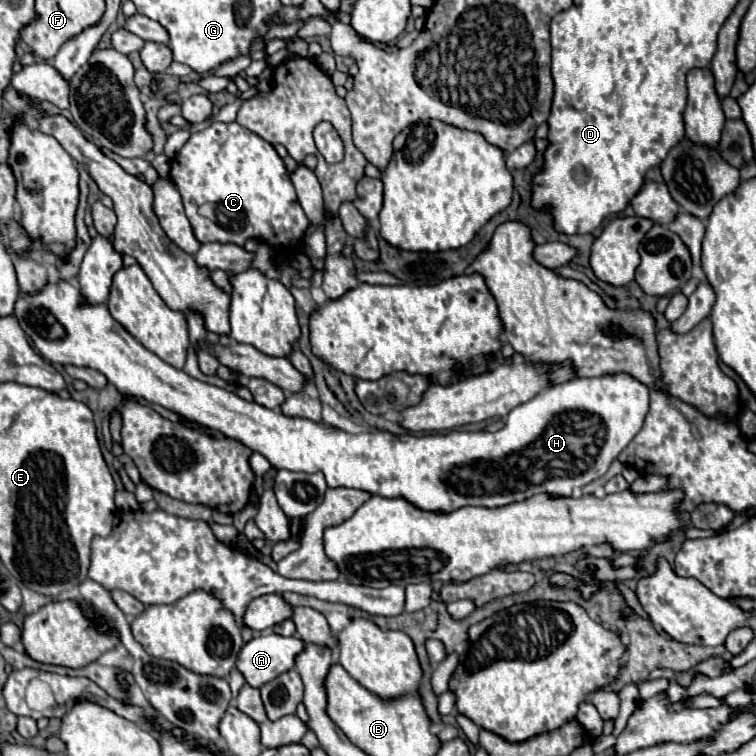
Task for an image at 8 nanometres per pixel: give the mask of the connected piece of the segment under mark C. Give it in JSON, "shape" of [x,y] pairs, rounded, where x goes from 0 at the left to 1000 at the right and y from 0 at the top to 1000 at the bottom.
{"shape":[[[282,160],[276,168],[253,176],[242,197],[226,210],[224,234],[242,261],[245,282],[253,292],[255,308],[263,321],[284,319],[324,327],[329,316],[340,316],[356,324],[366,335],[366,340],[398,332],[398,319],[403,306],[411,300],[411,292],[406,290],[393,266],[377,216],[358,189],[353,189],[335,173],[319,168],[316,163]]]}

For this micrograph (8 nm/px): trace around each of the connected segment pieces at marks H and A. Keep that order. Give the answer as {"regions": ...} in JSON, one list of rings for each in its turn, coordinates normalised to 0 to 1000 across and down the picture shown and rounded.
{"regions":[[[[78,369],[75,374],[62,374],[57,382],[52,382],[49,388],[41,388],[41,390],[25,390],[22,401],[20,401],[20,411],[17,411],[17,419],[25,425],[28,435],[33,438],[36,446],[44,448],[46,454],[46,462],[54,467],[57,475],[67,478],[67,480],[78,480],[78,483],[102,483],[102,485],[120,485],[120,488],[128,488],[134,491],[144,507],[149,507],[160,520],[165,522],[179,522],[179,525],[192,525],[194,530],[200,533],[208,533],[224,544],[231,544],[253,557],[261,557],[263,562],[271,562],[282,570],[290,570],[295,573],[298,578],[306,578],[306,581],[313,581],[319,583],[321,589],[327,589],[329,594],[335,597],[343,597],[345,602],[351,602],[358,612],[361,620],[382,620],[382,623],[403,623],[403,626],[419,626],[419,623],[427,623],[430,634],[433,634],[433,642],[446,647],[446,644],[462,644],[462,647],[475,647],[475,649],[485,649],[491,655],[501,655],[501,657],[509,657],[509,660],[528,660],[533,657],[536,663],[544,663],[544,668],[549,668],[552,673],[565,673],[570,679],[597,679],[597,673],[610,673],[610,671],[618,671],[618,668],[626,668],[626,671],[647,671],[647,673],[655,673],[655,671],[665,671],[665,668],[676,668],[681,663],[694,663],[697,657],[705,657],[705,655],[713,655],[713,652],[724,652],[726,657],[755,657],[755,649],[758,644],[774,644],[776,639],[798,631],[806,620],[806,615],[816,607],[816,602],[832,589],[832,583],[845,573],[845,567],[851,565],[851,557],[853,557],[853,549],[858,544],[858,515],[840,504],[837,499],[827,496],[827,493],[819,493],[819,496],[800,496],[800,499],[784,499],[784,501],[758,501],[758,504],[750,504],[745,509],[731,509],[731,512],[724,512],[718,517],[713,517],[702,530],[681,538],[673,552],[671,552],[671,560],[665,567],[655,570],[655,573],[647,573],[647,570],[631,570],[631,573],[620,573],[620,570],[597,570],[591,575],[560,575],[560,578],[552,578],[552,575],[520,575],[520,573],[512,573],[512,570],[496,570],[496,573],[475,573],[475,575],[464,575],[464,573],[456,573],[456,570],[448,570],[443,565],[435,565],[430,560],[417,560],[417,557],[406,557],[406,554],[398,554],[398,552],[380,552],[374,546],[364,546],[361,541],[353,541],[353,538],[345,538],[340,533],[329,533],[313,522],[308,522],[306,517],[298,517],[292,512],[284,512],[284,509],[276,509],[276,507],[266,507],[255,499],[250,499],[247,493],[226,485],[224,480],[213,478],[205,467],[194,464],[179,446],[173,446],[163,430],[157,430],[147,414],[142,411],[139,403],[110,403],[110,393],[104,393],[104,377],[102,374],[91,374],[86,369]]],[[[353,837],[353,840],[337,840],[332,848],[321,853],[313,869],[313,888],[324,896],[324,903],[332,909],[345,909],[353,901],[361,901],[372,890],[382,888],[390,880],[390,866],[401,858],[401,848],[393,843],[372,843],[366,837]]]]}

